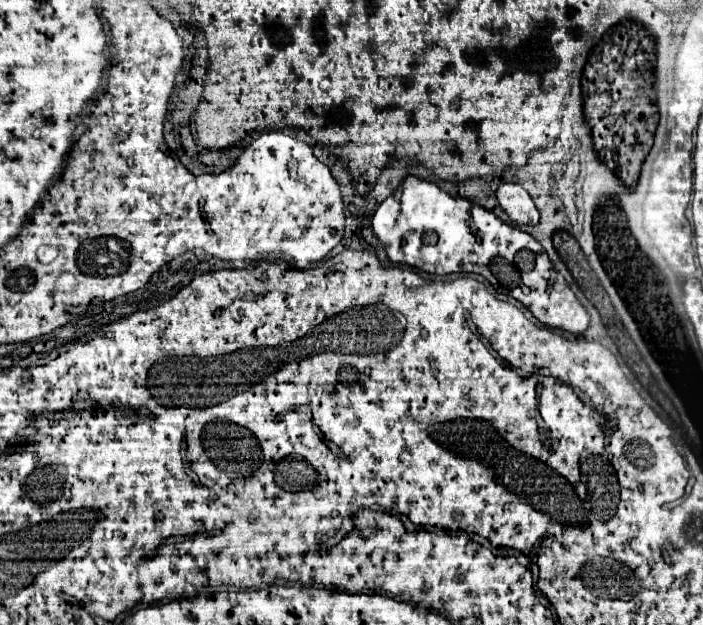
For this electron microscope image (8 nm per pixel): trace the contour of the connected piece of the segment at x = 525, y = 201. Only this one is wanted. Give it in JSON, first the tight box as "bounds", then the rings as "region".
{"bounds":[496,184,538,226],"region":[[[502,184],[496,190],[496,196],[502,210],[514,224],[524,224],[524,226],[538,224],[538,210],[530,194],[520,184]]]}

